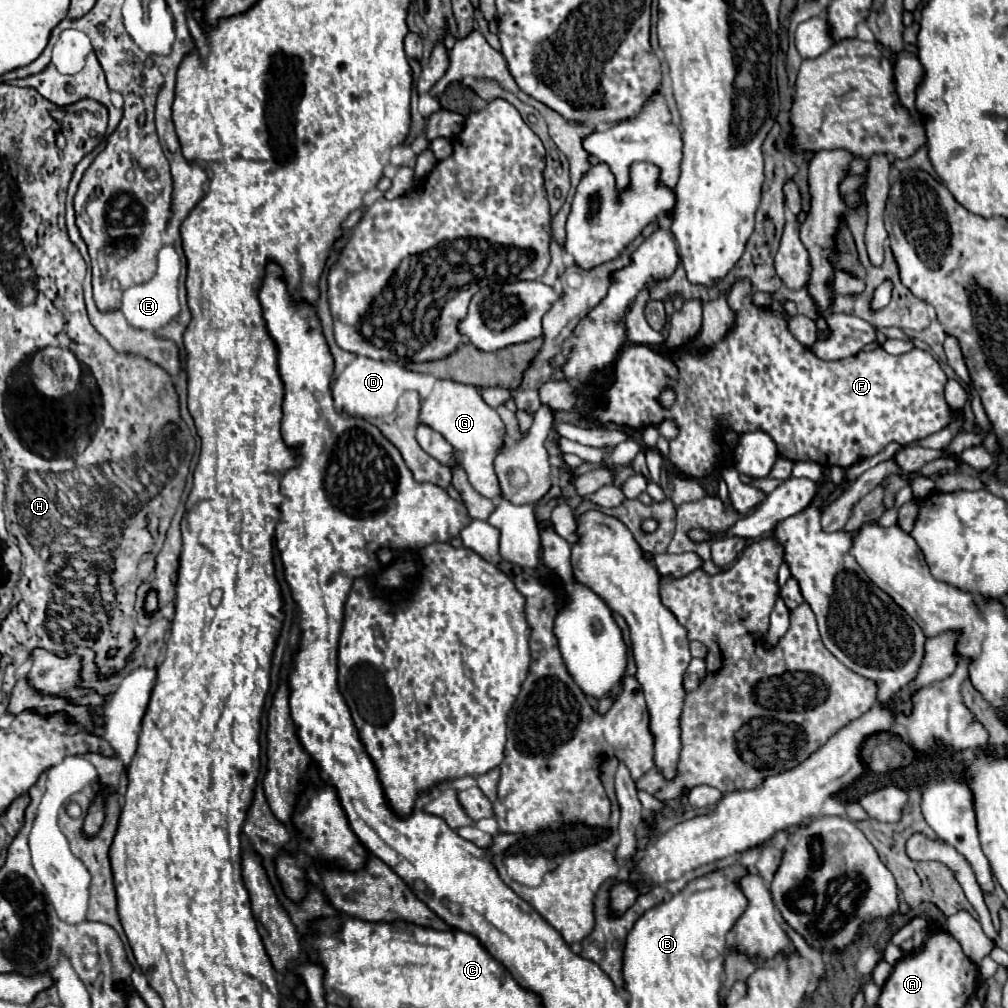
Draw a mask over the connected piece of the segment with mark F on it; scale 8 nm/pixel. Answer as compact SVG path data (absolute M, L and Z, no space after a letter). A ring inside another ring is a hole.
M740 279L732 285L728 305L736 313L734 325L718 343L702 347L702 351L692 353L686 347L680 347L672 353L660 353L648 345L624 345L614 361L614 379L610 379L604 389L590 395L590 409L584 409L584 417L632 429L658 427L664 419L674 421L678 435L670 441L668 459L678 473L688 479L702 479L726 461L724 445L716 441L718 425L738 435L764 431L774 439L778 455L790 461L816 461L824 467L838 465L848 469L860 459L880 453L892 441L908 445L940 431L952 421L954 411L944 399L946 373L930 353L912 349L904 355L890 355L878 347L846 359L822 361L808 347L800 345L790 333L782 313L752 303L750 279ZM668 387L676 393L676 401L670 407L664 407L658 397Z

